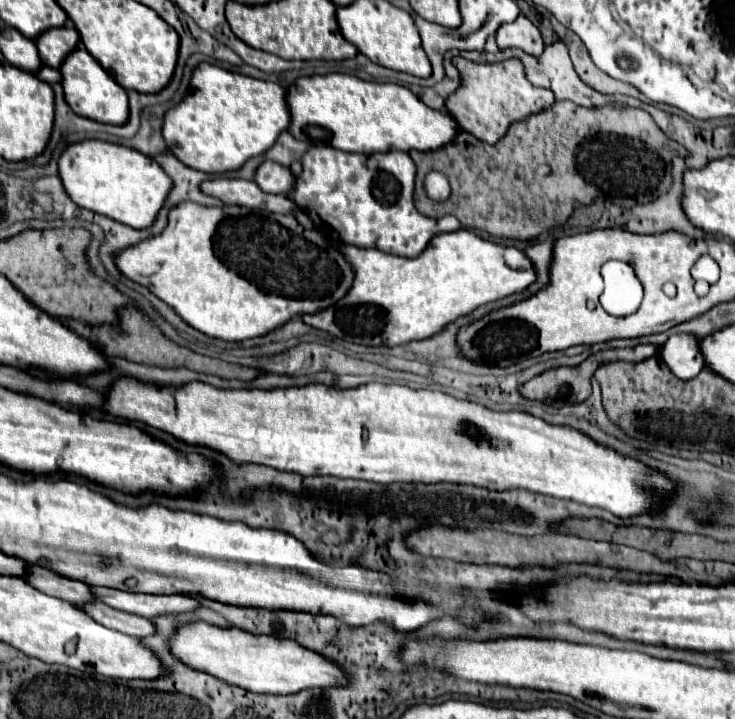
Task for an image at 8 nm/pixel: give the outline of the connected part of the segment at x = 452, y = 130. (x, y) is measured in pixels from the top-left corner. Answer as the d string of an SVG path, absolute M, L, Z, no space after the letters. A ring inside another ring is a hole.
M330 73L300 77L288 89L292 115L290 133L310 145L332 145L348 153L376 151L430 151L456 139L458 123L444 111L434 111L410 89L394 83L362 81L354 75Z

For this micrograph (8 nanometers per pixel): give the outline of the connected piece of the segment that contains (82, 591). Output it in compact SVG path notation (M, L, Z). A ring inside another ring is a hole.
M32 565L28 575L24 577L24 581L28 581L30 585L34 585L38 591L70 601L74 605L84 605L84 603L94 603L96 599L92 597L90 585L84 585L82 581L74 581L68 577L62 577L58 573L52 573L50 569Z

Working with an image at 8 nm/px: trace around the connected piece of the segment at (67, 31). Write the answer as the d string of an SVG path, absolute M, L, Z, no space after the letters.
M72 25L50 29L48 33L42 33L36 41L38 53L44 65L60 69L64 59L78 47L80 35Z

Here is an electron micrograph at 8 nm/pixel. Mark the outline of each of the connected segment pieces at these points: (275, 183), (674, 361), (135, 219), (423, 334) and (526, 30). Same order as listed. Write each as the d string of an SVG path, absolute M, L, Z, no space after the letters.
M264 161L256 171L256 183L266 193L292 193L292 181L296 181L296 177L290 167L276 161Z
M690 333L670 335L662 347L662 357L678 379L688 381L696 377L704 365L704 355L700 353L700 337Z
M96 139L70 145L62 153L58 167L64 189L76 205L132 225L134 229L146 229L156 221L158 211L172 189L172 179L160 169L160 165L156 165L154 157L132 147Z
M460 229L454 233L432 237L428 247L414 259L404 259L404 257L382 253L378 249L360 249L360 247L342 245L342 243L338 243L338 249L346 255L346 259L352 263L356 271L352 289L334 307L328 307L314 315L304 315L302 321L316 329L328 331L334 337L340 337L350 343L360 343L360 345L392 347L392 345L404 345L410 341L428 339L436 333L442 333L456 319L470 315L476 307L498 301L512 293L524 291L528 285L536 281L536 269L524 251L482 239L470 229Z
M520 15L512 23L500 25L500 29L496 31L496 43L500 49L520 47L530 55L540 55L544 51L544 41L540 31L524 15Z

